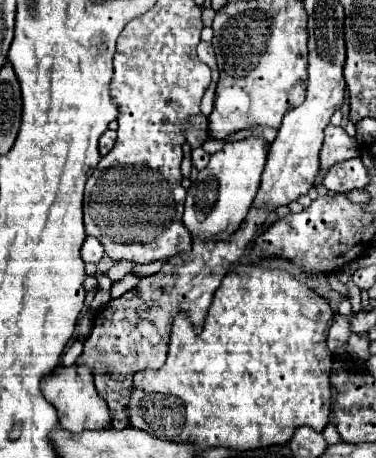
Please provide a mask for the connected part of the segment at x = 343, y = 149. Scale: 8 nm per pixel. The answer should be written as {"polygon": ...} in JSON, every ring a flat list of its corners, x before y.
{"polygon":[[327,125,325,127,325,141,323,141,323,149,319,153,319,173,325,175,333,165,351,159,351,157,359,157,359,145,355,139,351,139,343,127,335,127,335,125]]}

